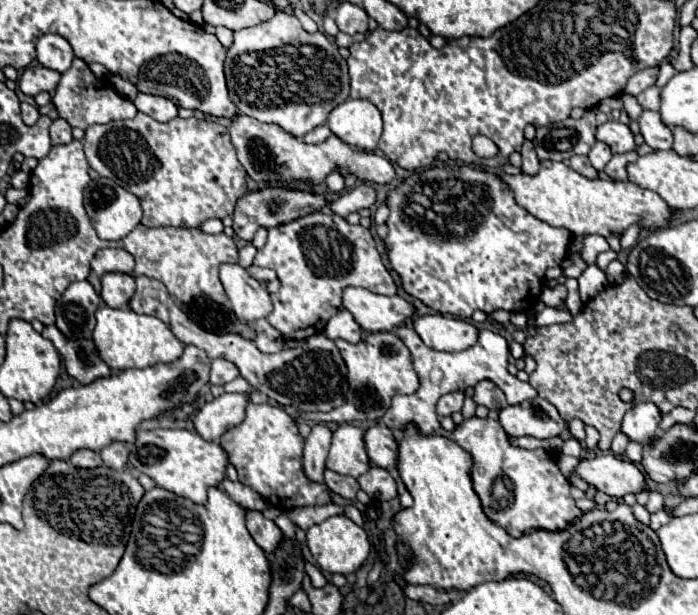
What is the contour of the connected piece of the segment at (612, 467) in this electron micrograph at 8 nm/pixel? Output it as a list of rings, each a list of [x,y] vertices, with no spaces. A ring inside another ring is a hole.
[[[599,454],[595,458],[581,460],[575,474],[613,498],[623,498],[625,494],[639,494],[647,488],[645,476],[637,468],[637,464],[615,454]]]

